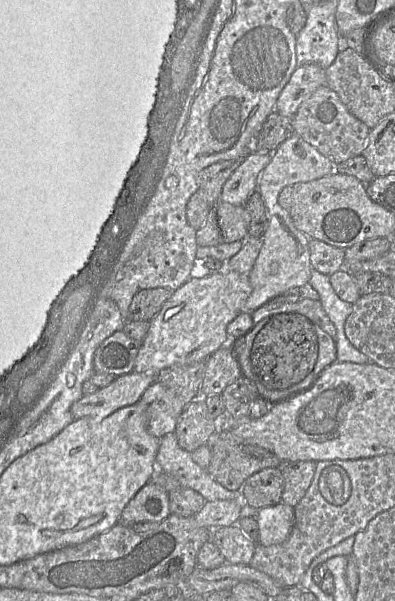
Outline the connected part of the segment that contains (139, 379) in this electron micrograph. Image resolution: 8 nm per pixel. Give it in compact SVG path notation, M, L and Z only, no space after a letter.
M138 373L118 376L114 382L92 394L84 394L71 406L74 419L102 419L126 406L137 404L143 393L156 381L155 373Z

